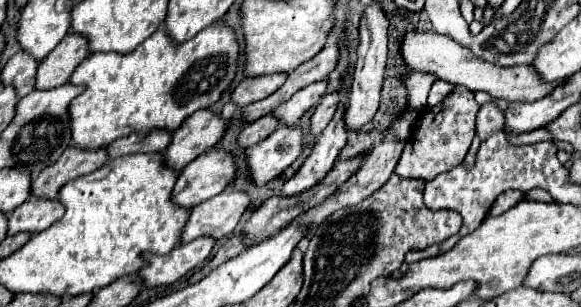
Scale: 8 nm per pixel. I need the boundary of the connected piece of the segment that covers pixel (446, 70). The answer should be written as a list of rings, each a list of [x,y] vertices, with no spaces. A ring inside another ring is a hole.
[[[407,32],[401,44],[401,52],[403,52],[405,64],[413,70],[435,72],[441,80],[467,86],[471,92],[485,90],[493,98],[501,98],[501,100],[505,98],[507,102],[533,102],[535,98],[541,98],[543,94],[549,94],[551,88],[555,88],[555,86],[547,86],[539,82],[539,78],[531,74],[529,66],[497,66],[497,64],[485,62],[477,58],[475,54],[471,54],[469,48],[453,42],[447,36],[433,34],[433,32]]]

